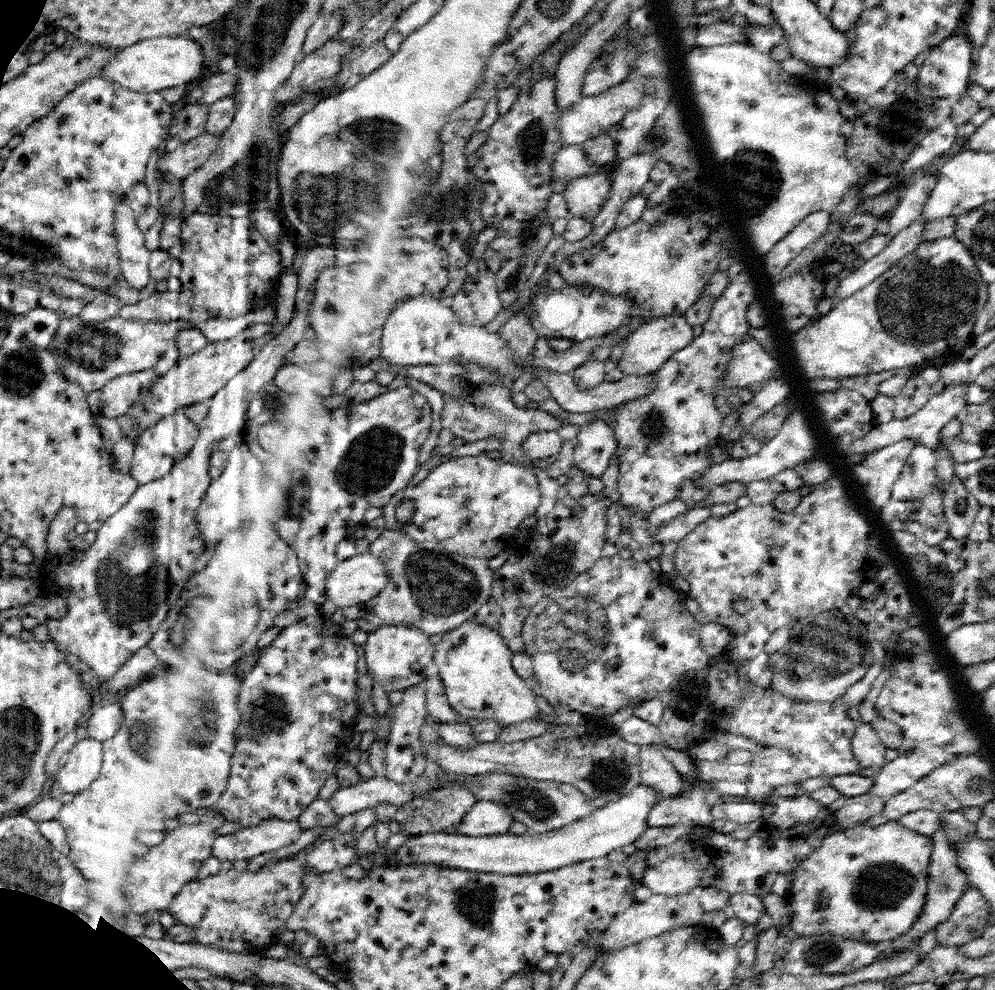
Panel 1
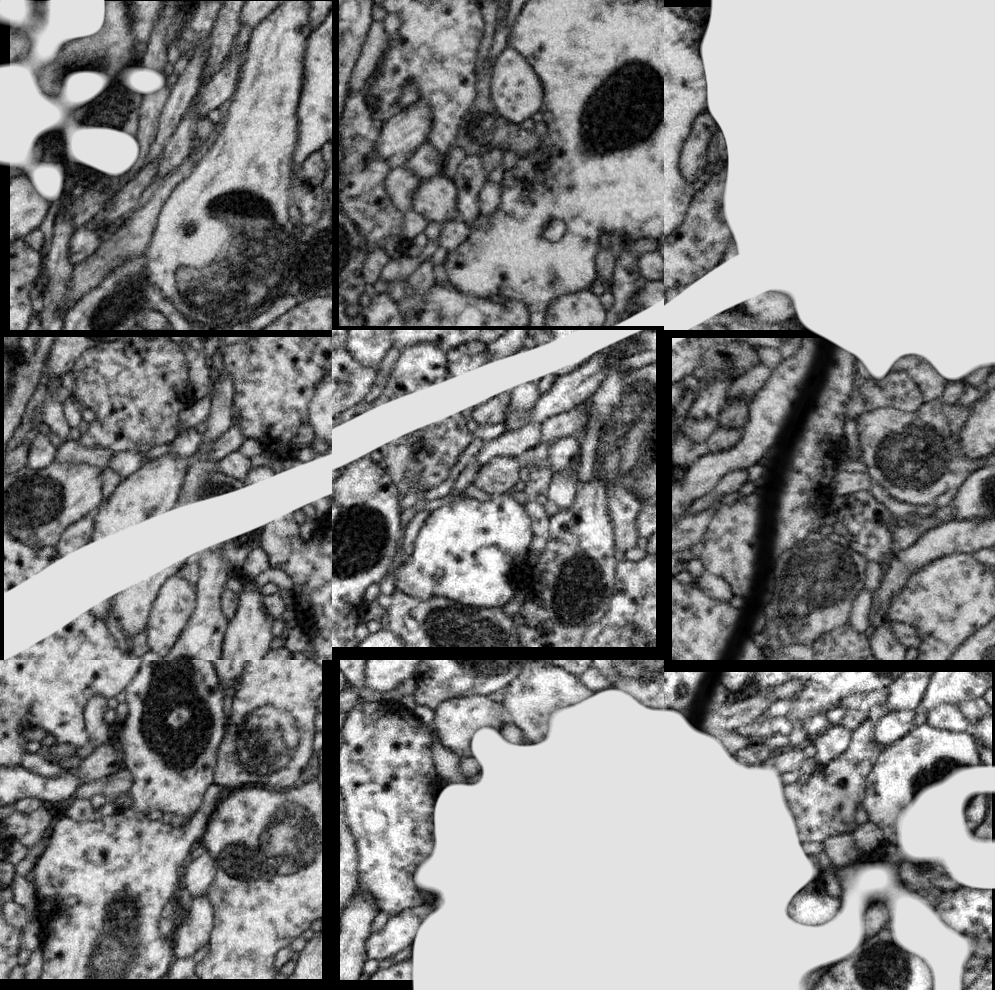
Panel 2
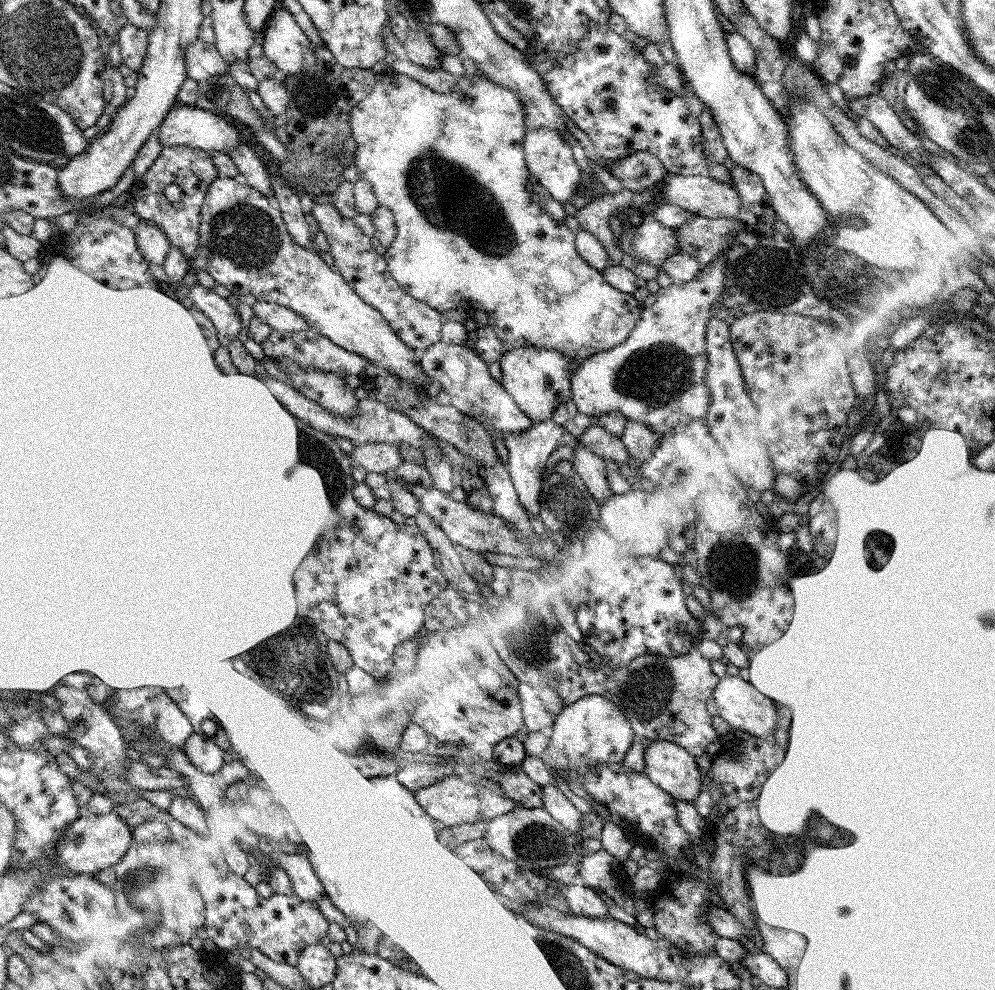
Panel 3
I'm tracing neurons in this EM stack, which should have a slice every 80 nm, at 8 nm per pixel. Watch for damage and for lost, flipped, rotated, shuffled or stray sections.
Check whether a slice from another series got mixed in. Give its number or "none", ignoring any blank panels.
none

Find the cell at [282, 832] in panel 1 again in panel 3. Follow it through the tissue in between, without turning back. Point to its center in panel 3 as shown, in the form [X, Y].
[759, 965]

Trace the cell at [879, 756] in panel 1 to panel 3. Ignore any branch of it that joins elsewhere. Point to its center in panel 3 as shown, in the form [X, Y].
[199, 751]

